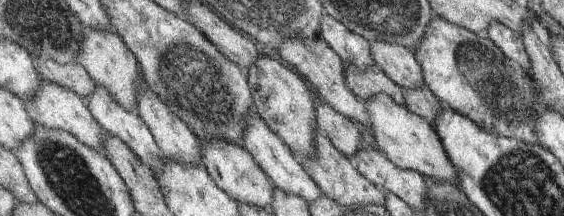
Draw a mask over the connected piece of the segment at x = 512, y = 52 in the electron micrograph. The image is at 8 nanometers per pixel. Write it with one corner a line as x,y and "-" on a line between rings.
493,22
488,38
496,43
506,56
513,59
525,72
532,73
532,62
522,35
516,34
500,22

